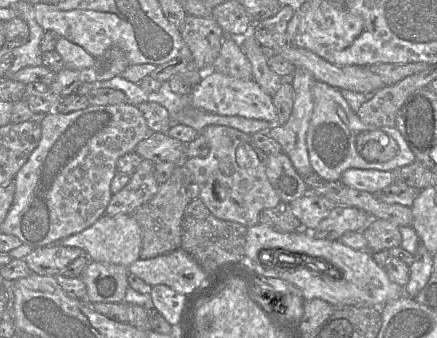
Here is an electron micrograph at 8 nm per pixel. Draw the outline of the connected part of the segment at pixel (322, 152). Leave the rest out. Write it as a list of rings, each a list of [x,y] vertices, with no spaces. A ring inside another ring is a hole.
[[[315,81],[312,86],[312,97],[314,102],[313,114],[307,131],[307,149],[312,169],[322,178],[328,181],[340,181],[342,174],[350,168],[379,171],[398,171],[398,169],[415,162],[416,157],[408,146],[399,130],[394,127],[376,126],[364,123],[352,111],[348,102],[342,96],[338,88],[326,83]],[[338,108],[341,108],[347,116],[347,125],[338,115]],[[380,130],[390,135],[398,144],[398,154],[387,162],[369,162],[357,151],[356,138],[366,131]]]

